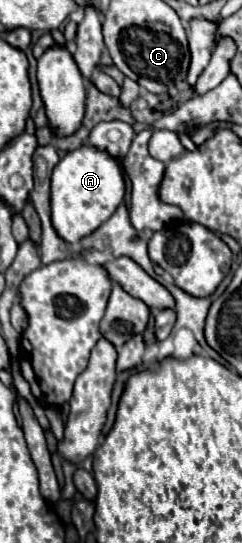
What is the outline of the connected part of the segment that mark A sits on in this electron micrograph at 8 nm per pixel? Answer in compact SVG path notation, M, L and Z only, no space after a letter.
M81 146L67 152L65 158L53 168L51 176L51 224L59 238L73 244L93 234L123 202L125 180L123 174L107 152L93 146Z

